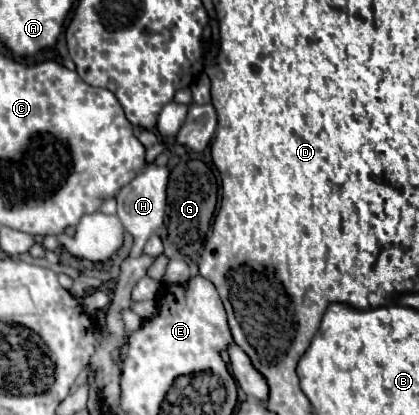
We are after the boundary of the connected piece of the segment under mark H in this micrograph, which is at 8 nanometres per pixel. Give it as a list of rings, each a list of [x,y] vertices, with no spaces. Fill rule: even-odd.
[[[149,164],[145,172],[135,176],[117,196],[117,216],[123,222],[125,230],[135,238],[135,248],[143,248],[149,236],[163,224],[165,218],[165,190],[167,190],[167,172],[165,166]]]

